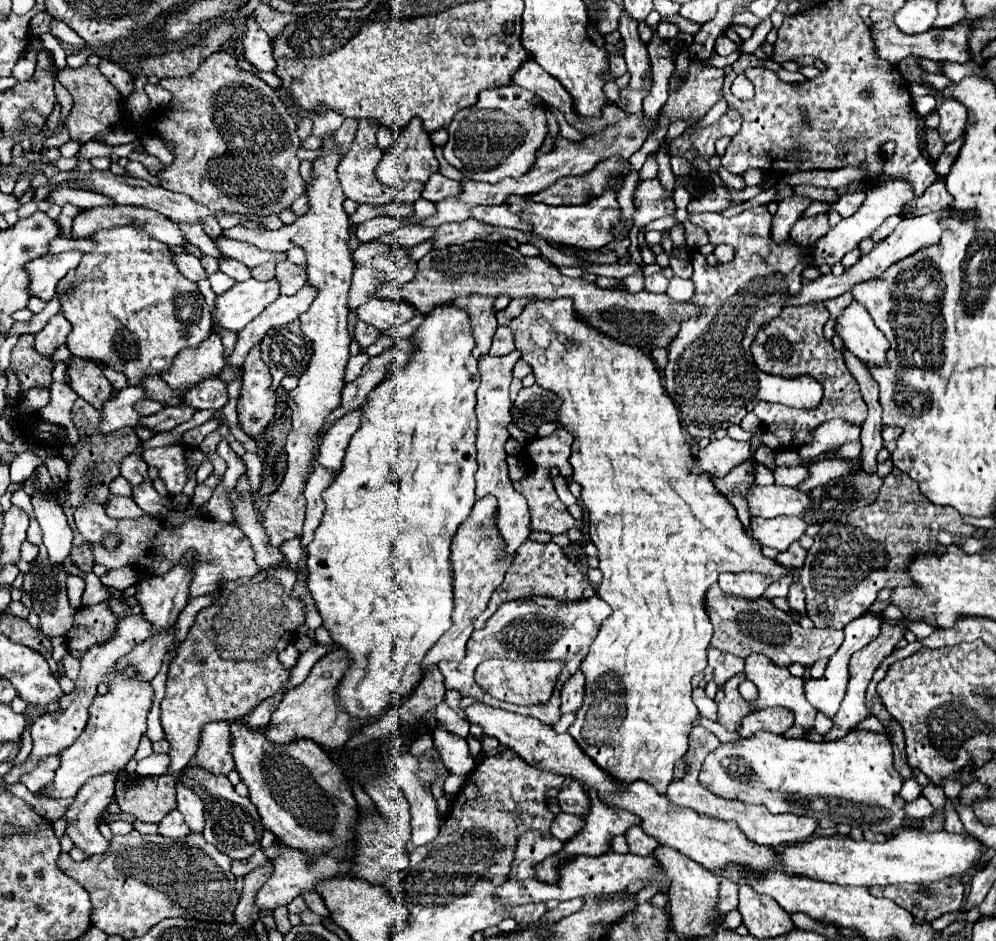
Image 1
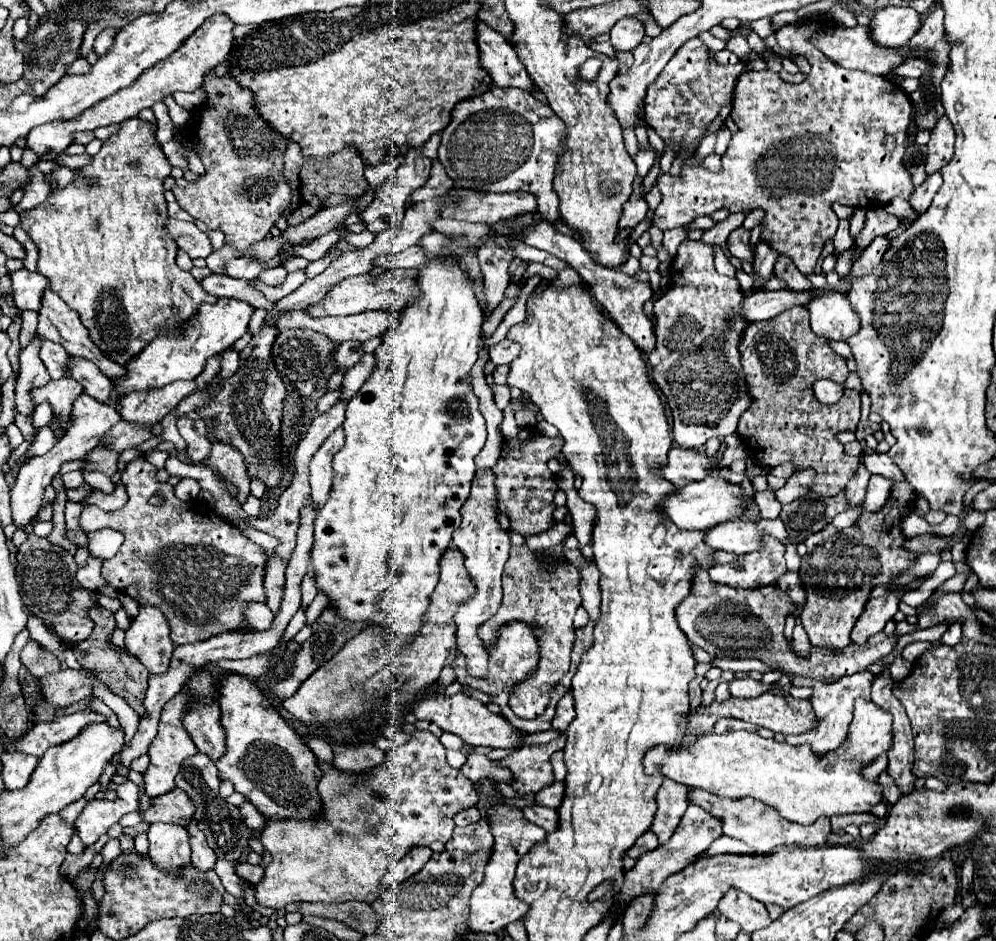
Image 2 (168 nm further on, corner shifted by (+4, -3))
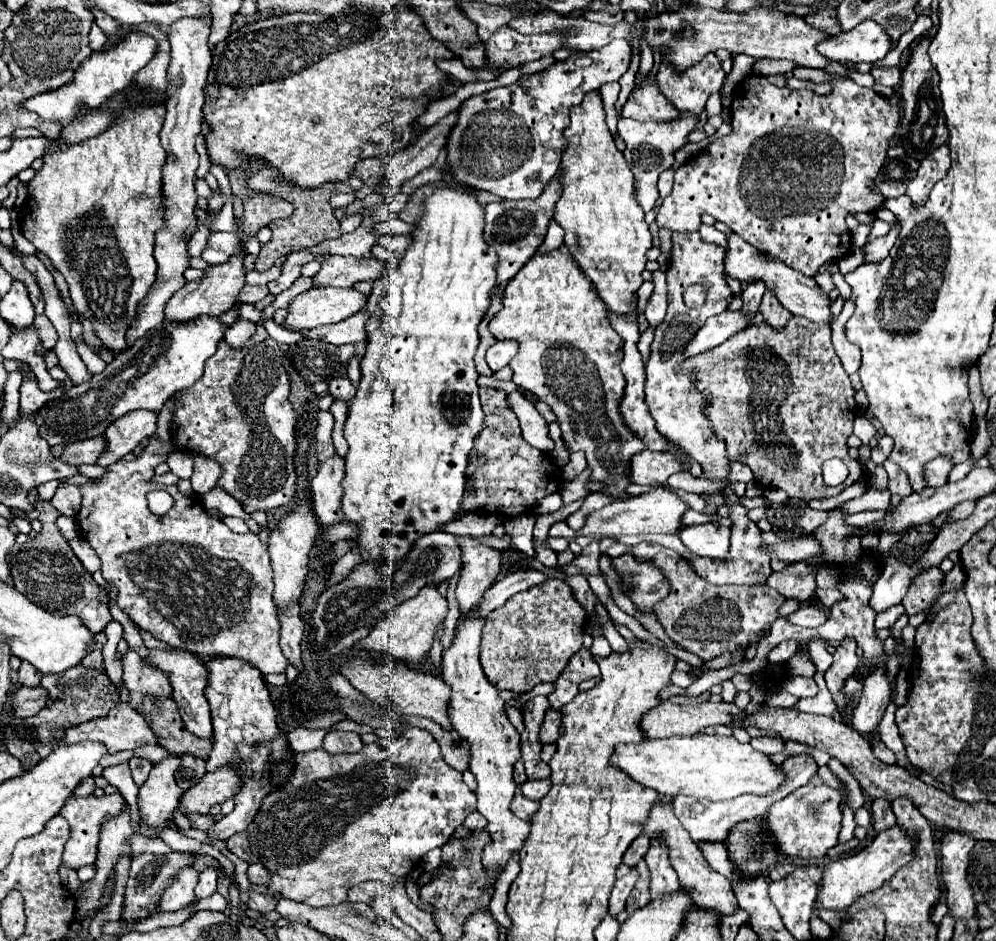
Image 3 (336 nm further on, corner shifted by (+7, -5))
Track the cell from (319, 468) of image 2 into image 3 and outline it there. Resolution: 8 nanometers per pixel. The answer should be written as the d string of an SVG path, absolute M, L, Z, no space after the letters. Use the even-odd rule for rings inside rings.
M337 453L317 465L317 475L311 479L313 511L321 525L341 521L341 477L345 461Z

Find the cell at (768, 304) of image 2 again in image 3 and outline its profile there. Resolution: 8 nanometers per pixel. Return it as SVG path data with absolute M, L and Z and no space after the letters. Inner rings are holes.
M741 309L737 311L723 311L715 317L711 317L703 327L701 331L695 335L695 339L689 343L689 349L687 349L687 355L699 355L703 351L709 351L717 345L721 345L723 341L727 341L733 333L739 333L741 329L747 327L747 323L751 323L757 315L751 315L751 313L745 313Z

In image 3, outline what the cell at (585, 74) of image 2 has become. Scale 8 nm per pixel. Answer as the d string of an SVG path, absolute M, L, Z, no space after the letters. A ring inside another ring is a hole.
M613 39L601 49L557 61L543 73L529 75L523 83L469 97L459 107L457 123L447 137L447 177L503 199L539 197L557 175L563 151L569 145L563 135L569 127L569 109L579 105L585 93L599 89L603 83L619 81L629 63L629 41Z

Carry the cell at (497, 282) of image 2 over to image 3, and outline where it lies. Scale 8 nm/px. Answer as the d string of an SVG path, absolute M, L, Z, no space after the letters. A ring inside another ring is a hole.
M557 177L545 187L545 193L535 199L519 199L519 201L505 201L505 203L491 203L485 207L485 241L497 253L497 285L507 283L517 275L517 271L533 257L537 247L543 243L549 223L553 221L553 209L557 201L559 185Z

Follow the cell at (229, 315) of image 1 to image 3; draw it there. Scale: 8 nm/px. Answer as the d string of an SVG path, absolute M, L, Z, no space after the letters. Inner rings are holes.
M199 315L193 321L179 321L179 323L163 321L159 327L149 329L149 333L145 333L141 339L137 339L125 353L119 353L101 373L93 375L89 385L69 387L61 397L45 403L35 413L35 421L39 425L41 437L45 437L51 447L61 445L61 441L73 443L73 441L91 439L91 437L105 433L105 429L109 427L111 421L115 421L117 417L121 417L129 411L151 409L151 411L159 413L167 397L171 397L183 389L193 387L201 379L205 361L211 355L215 355L217 345L223 341L227 329L229 329L227 323L223 323L219 317L209 317L209 315Z

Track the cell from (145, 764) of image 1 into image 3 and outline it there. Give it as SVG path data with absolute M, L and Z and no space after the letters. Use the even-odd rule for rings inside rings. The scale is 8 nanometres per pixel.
M119 791L111 793L111 795L103 795L103 797L95 797L95 795L89 795L89 797L83 797L83 799L81 797L71 797L65 803L65 809L61 809L61 815L71 825L71 837L65 843L63 863L73 867L73 869L79 869L83 865L93 863L97 859L97 845L99 845L99 839L101 839L103 823L117 817L117 815L121 815L125 805L127 803L125 803L125 799L123 799L123 795Z

